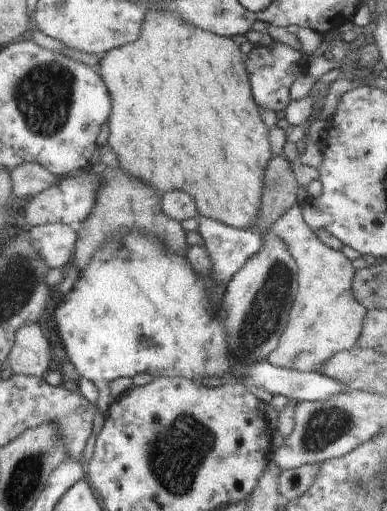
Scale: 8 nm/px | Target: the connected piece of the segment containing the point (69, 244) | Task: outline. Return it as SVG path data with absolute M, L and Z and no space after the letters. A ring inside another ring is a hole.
M58 222L32 226L29 237L47 268L56 269L72 263L77 242L77 230L73 227Z

